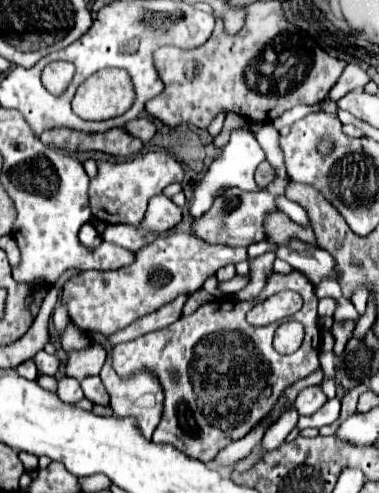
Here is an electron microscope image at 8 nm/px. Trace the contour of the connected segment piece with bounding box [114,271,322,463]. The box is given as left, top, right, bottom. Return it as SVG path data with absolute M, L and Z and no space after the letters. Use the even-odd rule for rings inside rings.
M296 271L290 275L274 273L262 295L254 301L212 301L198 307L196 313L180 317L166 329L116 345L114 369L122 379L128 379L138 371L148 371L158 377L162 385L164 413L154 431L154 443L174 445L188 457L210 463L220 449L250 433L270 413L276 399L290 383L304 379L320 367L318 353L322 333L318 329L316 305L318 297L306 275ZM280 291L296 291L304 299L304 307L294 313L294 319L304 325L306 337L300 351L294 351L292 355L280 355L272 347L272 337L280 323L252 327L246 321L246 313L256 303L262 303L264 297L272 297ZM172 367L180 369L178 383L170 379Z

